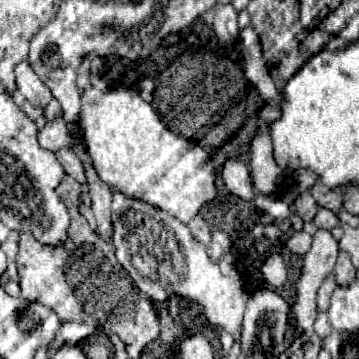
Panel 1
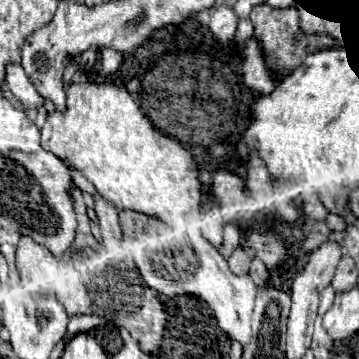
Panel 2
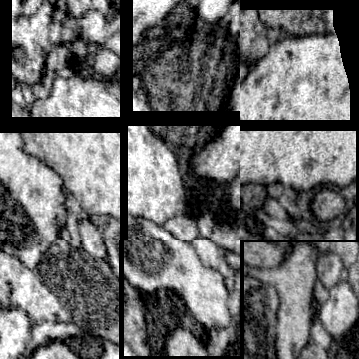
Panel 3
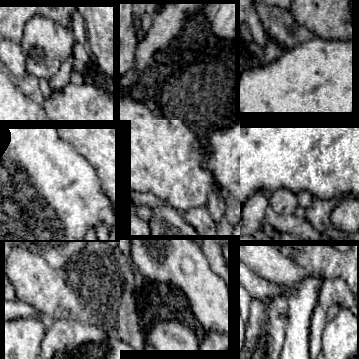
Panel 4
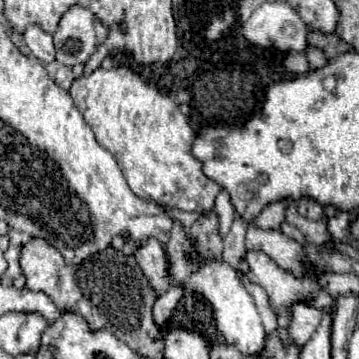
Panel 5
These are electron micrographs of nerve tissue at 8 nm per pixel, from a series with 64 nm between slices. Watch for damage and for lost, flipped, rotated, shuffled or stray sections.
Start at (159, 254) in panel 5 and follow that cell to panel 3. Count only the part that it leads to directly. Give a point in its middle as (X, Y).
(91, 239)

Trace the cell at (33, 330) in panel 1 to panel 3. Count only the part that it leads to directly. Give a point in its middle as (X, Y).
(1, 337)

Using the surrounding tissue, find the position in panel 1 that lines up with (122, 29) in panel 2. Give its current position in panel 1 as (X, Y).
(135, 37)

